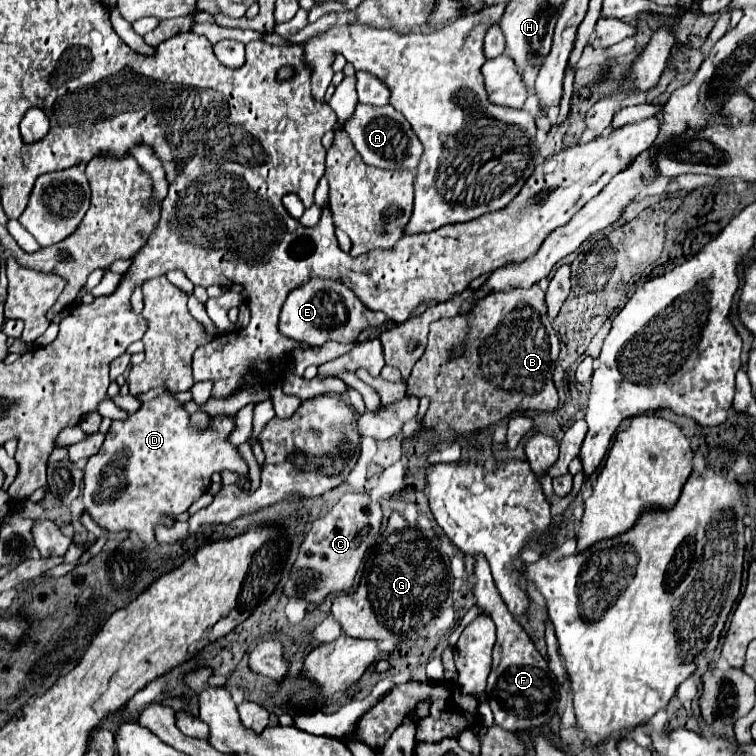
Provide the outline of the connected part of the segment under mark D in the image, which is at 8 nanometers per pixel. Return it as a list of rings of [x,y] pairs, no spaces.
[[[161,396],[151,402],[143,402],[139,412],[131,414],[125,422],[113,422],[101,450],[87,460],[85,466],[85,488],[83,502],[89,516],[107,532],[129,532],[137,536],[143,544],[155,540],[157,526],[173,526],[175,516],[187,512],[189,506],[207,492],[211,484],[211,474],[221,470],[231,470],[241,478],[249,480],[249,468],[245,460],[237,454],[237,446],[227,442],[227,434],[233,428],[233,418],[215,416],[211,430],[199,432],[189,424],[189,414],[181,408],[173,396]]]

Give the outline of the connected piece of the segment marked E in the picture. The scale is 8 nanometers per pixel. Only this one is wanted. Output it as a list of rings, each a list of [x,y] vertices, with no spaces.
[[[309,280],[307,286],[295,288],[279,314],[279,332],[291,340],[307,342],[313,346],[323,346],[329,340],[335,342],[357,342],[361,332],[379,326],[385,322],[385,314],[367,310],[351,290],[347,290],[341,282],[335,280]]]

